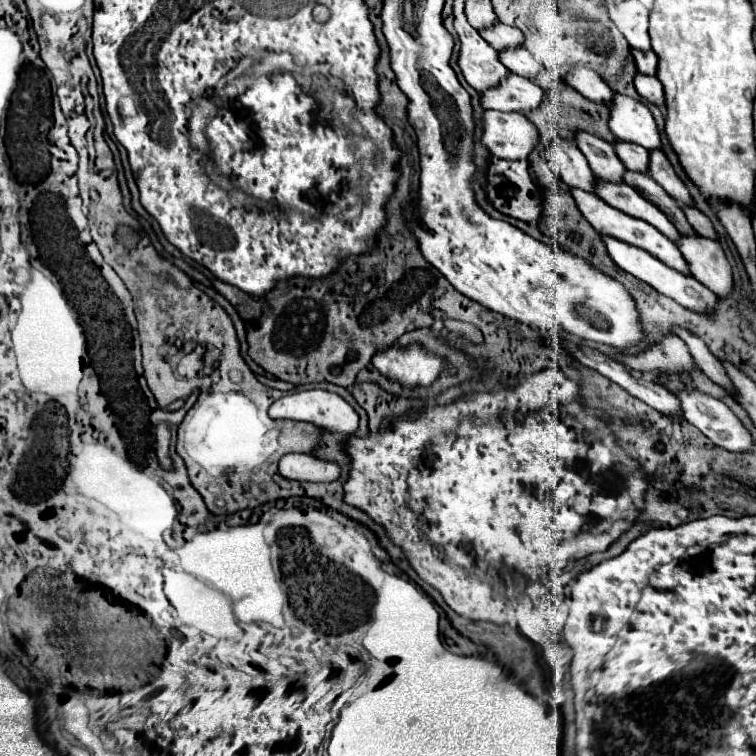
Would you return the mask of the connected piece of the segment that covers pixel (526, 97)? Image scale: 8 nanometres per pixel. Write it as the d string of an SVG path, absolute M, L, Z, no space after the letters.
M508 73L496 87L480 93L480 105L484 109L516 111L516 113L526 113L530 109L536 109L542 105L544 99L546 93L538 85L514 73Z

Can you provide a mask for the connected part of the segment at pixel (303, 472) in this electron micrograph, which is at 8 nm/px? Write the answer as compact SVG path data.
M284 455L278 471L286 479L302 481L334 481L340 477L340 467L328 461L320 461L312 455Z

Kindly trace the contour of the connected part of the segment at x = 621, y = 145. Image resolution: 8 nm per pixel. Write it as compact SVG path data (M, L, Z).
M616 139L614 143L614 151L618 155L618 159L624 163L626 169L632 171L640 171L640 173L648 173L646 171L646 163L648 163L648 151L636 143L628 143L628 141L620 141Z

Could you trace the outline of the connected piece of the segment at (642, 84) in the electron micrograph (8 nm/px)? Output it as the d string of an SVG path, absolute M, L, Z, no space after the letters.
M638 73L638 75L634 75L634 87L636 87L640 97L648 99L654 105L664 107L664 91L662 91L662 85L660 85L660 81L656 77Z

